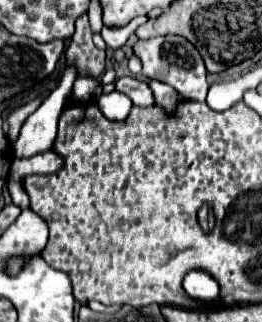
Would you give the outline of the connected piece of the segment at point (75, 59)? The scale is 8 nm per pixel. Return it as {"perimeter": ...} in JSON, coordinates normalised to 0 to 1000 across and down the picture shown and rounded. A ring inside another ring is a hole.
{"perimeter":[[[305,50],[290,62],[290,99],[252,149],[252,205],[290,205],[298,242],[366,236],[366,248],[382,248],[382,230],[397,217],[397,186],[405,186],[405,161],[374,155],[351,130],[336,50]]]}

